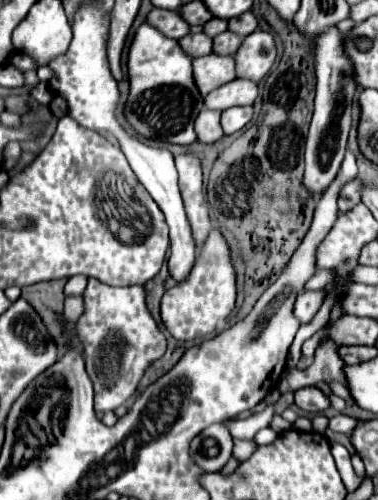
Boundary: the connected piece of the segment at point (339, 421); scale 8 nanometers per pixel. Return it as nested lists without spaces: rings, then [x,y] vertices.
[[[337,414],[329,420],[329,428],[335,430],[335,432],[343,432],[343,434],[349,434],[355,426],[357,426],[357,418],[351,418],[351,416],[345,416],[345,414]]]

